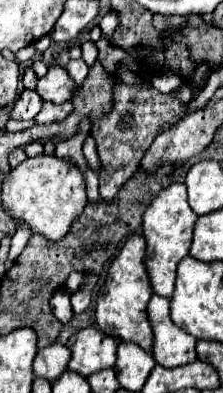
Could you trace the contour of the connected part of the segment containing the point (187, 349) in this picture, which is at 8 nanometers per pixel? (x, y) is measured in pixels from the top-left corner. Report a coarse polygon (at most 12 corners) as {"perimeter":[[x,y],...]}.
{"perimeter":[[152,295],[146,311],[154,361],[196,359],[196,339],[172,323],[170,299]]}

